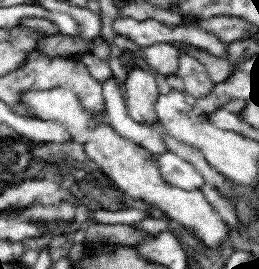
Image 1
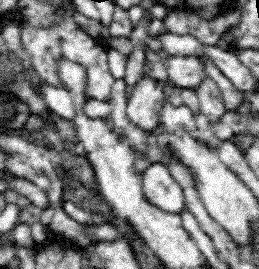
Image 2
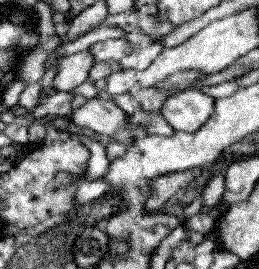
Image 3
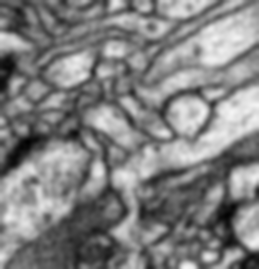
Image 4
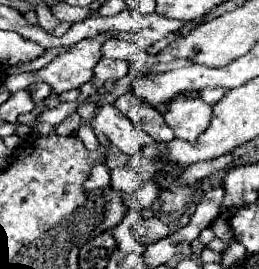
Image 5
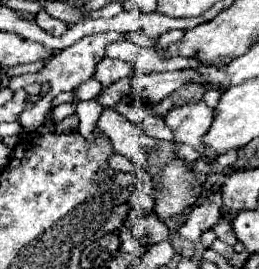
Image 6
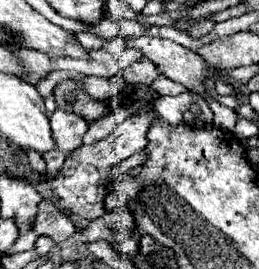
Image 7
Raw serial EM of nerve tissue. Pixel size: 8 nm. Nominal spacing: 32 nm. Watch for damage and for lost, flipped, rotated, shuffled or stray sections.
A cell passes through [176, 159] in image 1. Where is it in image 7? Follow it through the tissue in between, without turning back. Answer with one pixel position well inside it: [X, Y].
[68, 130]

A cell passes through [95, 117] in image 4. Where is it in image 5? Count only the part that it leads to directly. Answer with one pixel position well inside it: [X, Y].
[108, 120]

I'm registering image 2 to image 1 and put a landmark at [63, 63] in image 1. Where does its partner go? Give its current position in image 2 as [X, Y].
[92, 46]

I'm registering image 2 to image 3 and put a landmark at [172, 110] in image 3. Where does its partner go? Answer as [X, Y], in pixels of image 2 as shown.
[159, 174]

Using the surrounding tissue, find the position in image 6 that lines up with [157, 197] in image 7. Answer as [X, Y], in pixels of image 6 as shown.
[104, 201]

